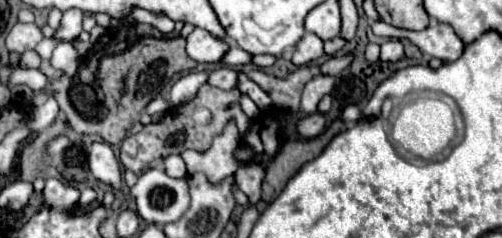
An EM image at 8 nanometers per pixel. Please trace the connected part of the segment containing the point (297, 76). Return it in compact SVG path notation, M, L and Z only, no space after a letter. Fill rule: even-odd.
M303 67L293 71L289 77L279 79L279 77L269 77L267 73L255 69L249 73L249 79L255 81L271 99L273 105L277 109L285 109L285 111L299 111L299 99L301 99L301 91L305 87L307 81L311 81L315 75L319 75L319 67ZM297 87L299 87L299 95L297 95Z

